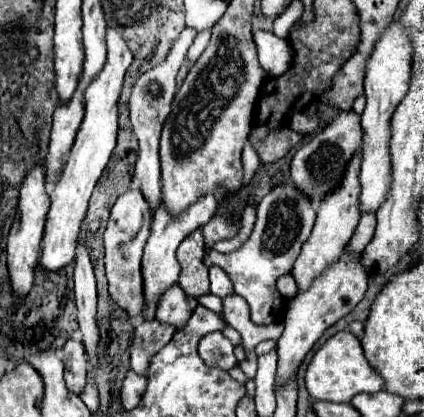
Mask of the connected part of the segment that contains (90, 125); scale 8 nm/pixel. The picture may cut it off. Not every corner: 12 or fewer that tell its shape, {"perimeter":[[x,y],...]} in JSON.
{"perimeter":[[107,29],[107,61],[51,193],[39,263],[75,259],[87,205],[117,139],[133,55]]}

